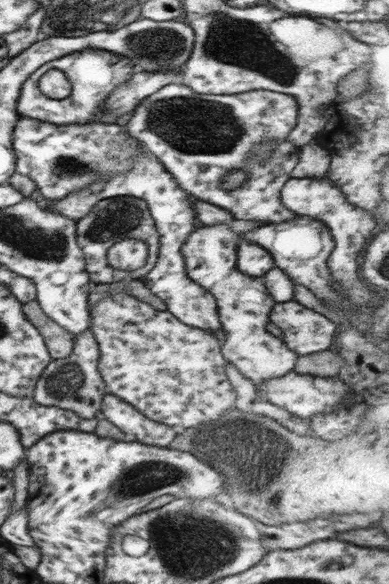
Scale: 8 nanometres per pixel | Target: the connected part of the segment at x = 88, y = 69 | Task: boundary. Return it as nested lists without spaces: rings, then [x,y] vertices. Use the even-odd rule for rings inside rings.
[[[87,48],[61,56],[56,60],[44,63],[24,82],[21,95],[18,97],[17,112],[20,115],[59,125],[94,123],[96,120],[116,121],[117,116],[114,113],[105,111],[107,110],[105,102],[113,94],[114,89],[124,84],[134,72],[135,69],[128,57],[99,48]],[[50,69],[61,70],[67,76],[72,85],[70,96],[62,100],[54,100],[42,94],[38,88],[38,81]]]

